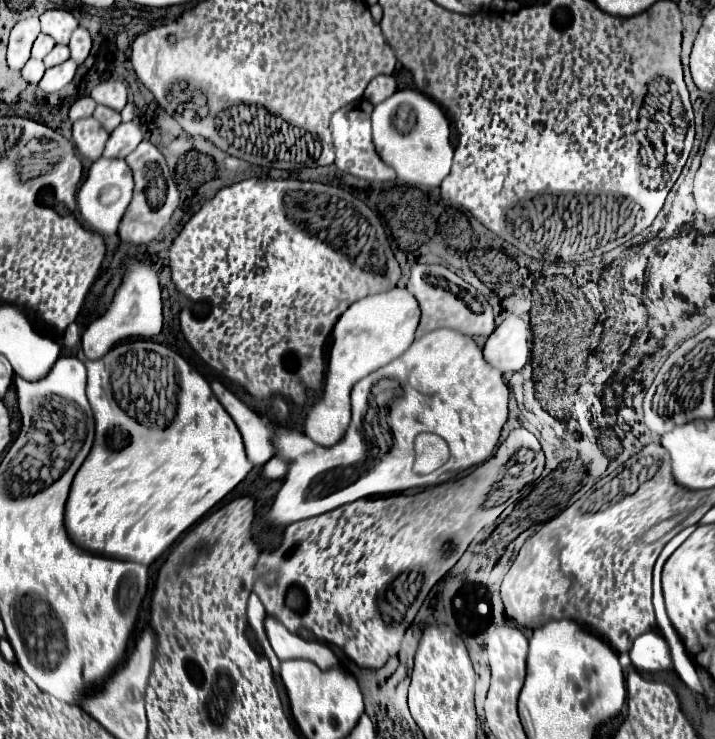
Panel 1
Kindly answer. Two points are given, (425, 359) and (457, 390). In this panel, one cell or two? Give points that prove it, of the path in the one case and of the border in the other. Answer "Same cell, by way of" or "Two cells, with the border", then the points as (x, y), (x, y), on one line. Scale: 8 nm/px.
Same cell, by way of (434, 383)

